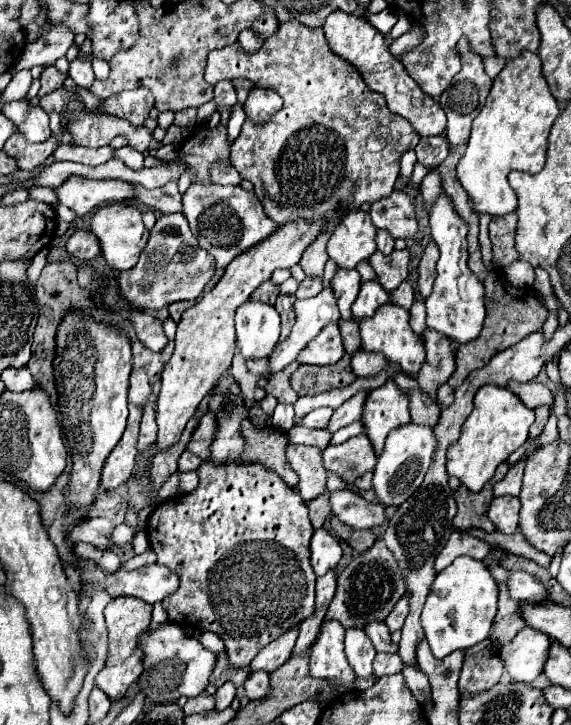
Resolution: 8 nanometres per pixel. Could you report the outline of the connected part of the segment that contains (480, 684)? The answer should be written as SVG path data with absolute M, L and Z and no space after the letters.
M486 638L480 644L466 650L458 688L472 694L488 690L500 680L502 672L504 672L502 660L500 656L496 656L492 642Z

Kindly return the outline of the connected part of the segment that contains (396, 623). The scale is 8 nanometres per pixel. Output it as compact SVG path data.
M404 596L402 600L398 600L398 604L394 606L392 614L386 618L386 626L390 632L396 632L396 630L402 630L404 626L404 618L408 614L408 598Z

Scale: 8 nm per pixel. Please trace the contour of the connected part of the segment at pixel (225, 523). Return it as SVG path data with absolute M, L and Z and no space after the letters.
M206 462L206 464L202 464L198 468L198 476L200 476L200 482L198 482L196 490L160 502L154 508L154 512L150 514L148 522L146 522L146 534L148 534L150 546L158 556L156 564L166 566L168 570L176 572L176 576L180 578L180 588L172 596L168 596L168 600L162 600L162 606L164 606L170 622L176 622L180 626L198 628L198 630L210 630L210 632L218 634L222 638L224 646L226 646L228 664L232 668L244 668L244 666L248 666L252 662L252 658L264 646L268 646L272 640L282 636L286 630L296 628L300 622L304 622L308 616L312 616L312 612L314 612L314 582L316 582L316 574L314 574L314 570L310 566L310 548L308 548L308 544L310 544L314 528L312 528L310 520L308 520L308 508L306 508L302 496L296 490L292 490L288 484L284 484L284 480L276 472L264 468L262 464L214 466L214 464Z

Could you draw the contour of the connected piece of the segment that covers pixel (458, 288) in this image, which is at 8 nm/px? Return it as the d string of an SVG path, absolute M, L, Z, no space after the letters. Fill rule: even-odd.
M444 192L438 196L436 204L432 204L428 216L430 216L432 238L440 248L440 260L436 264L438 276L434 282L434 290L432 290L430 298L426 298L426 312L428 312L426 324L428 324L428 328L456 340L458 344L470 342L482 330L484 286L466 266L466 262L468 262L468 242L466 242L468 224L460 218L460 214L454 210L452 200Z

